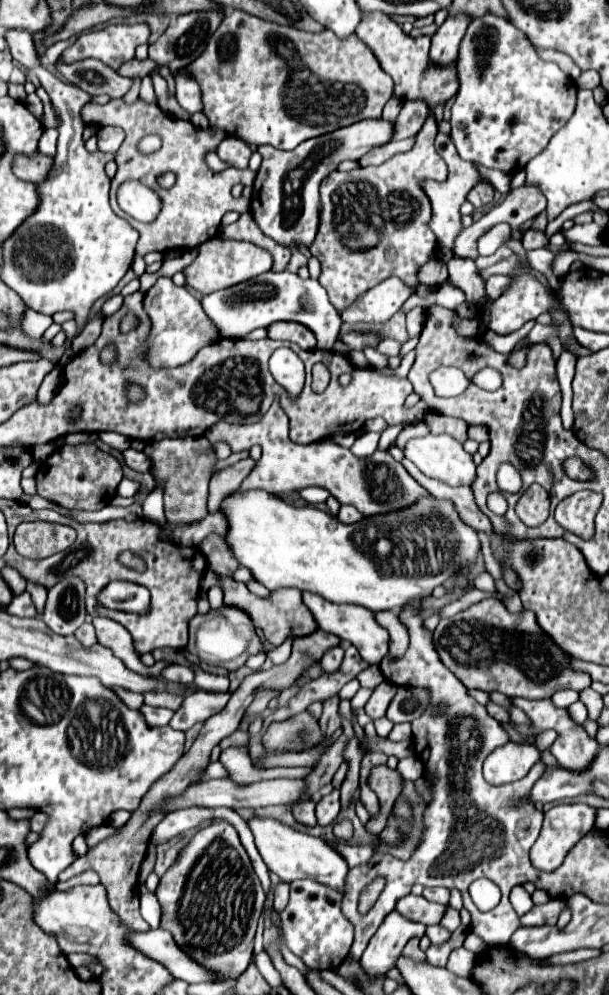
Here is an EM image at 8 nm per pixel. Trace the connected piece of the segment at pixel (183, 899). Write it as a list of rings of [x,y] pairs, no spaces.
[[[214,821],[212,827],[200,829],[186,851],[178,857],[178,863],[160,879],[156,897],[162,905],[162,929],[168,929],[174,935],[174,941],[192,957],[210,965],[214,973],[220,973],[222,979],[244,973],[252,963],[252,941],[256,933],[258,917],[264,909],[266,895],[260,887],[260,881],[252,869],[250,857],[242,847],[236,829],[226,821]]]

